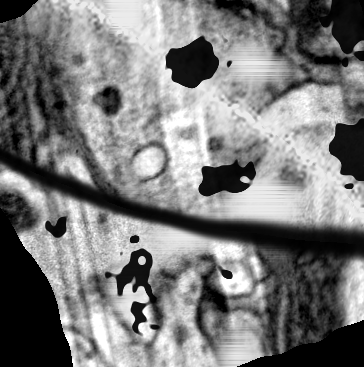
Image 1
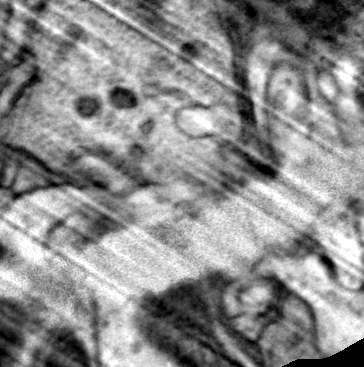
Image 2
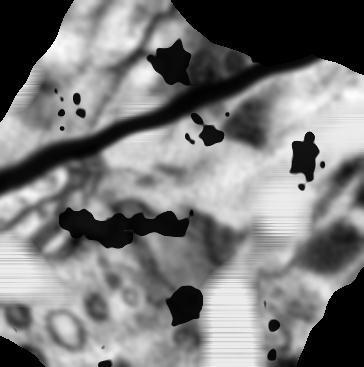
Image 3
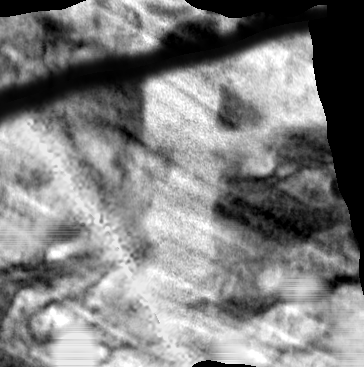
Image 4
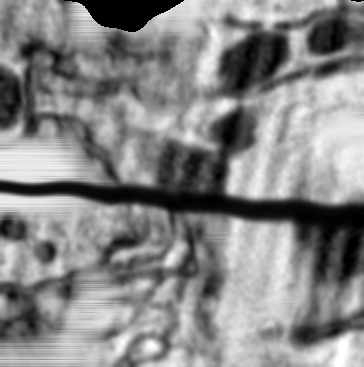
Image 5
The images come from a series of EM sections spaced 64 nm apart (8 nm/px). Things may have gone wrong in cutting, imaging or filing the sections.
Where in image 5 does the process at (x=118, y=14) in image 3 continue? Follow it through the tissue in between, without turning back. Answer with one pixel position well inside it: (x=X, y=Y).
(x=356, y=353)

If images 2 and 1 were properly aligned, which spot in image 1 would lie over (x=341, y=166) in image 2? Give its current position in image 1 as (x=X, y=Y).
(x=81, y=241)

